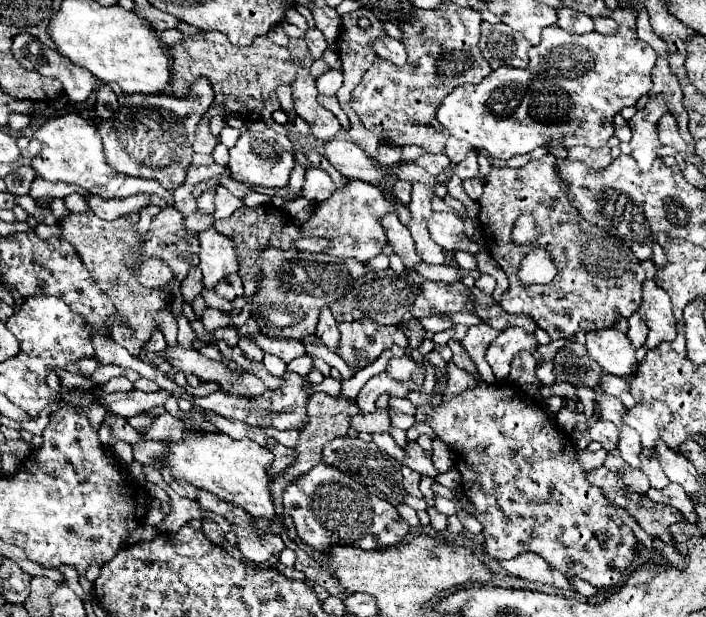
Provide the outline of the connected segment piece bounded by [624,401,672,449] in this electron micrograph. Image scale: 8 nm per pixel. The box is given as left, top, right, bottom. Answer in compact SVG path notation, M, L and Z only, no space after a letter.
M652 401L638 403L634 409L628 409L624 415L624 423L640 433L644 449L654 449L656 441L660 439L660 429L670 421L670 417L672 413L664 403Z

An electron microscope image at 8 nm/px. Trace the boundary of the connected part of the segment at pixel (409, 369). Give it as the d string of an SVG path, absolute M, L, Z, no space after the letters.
M404 355L404 357L394 357L388 361L386 373L394 379L400 381L412 381L414 373L424 373L424 369L416 363L416 359L412 355Z

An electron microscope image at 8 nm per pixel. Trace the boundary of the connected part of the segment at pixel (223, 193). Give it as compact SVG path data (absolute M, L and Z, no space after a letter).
M216 187L216 209L214 209L214 219L224 219L230 217L236 209L244 205L242 199L234 197L226 187Z

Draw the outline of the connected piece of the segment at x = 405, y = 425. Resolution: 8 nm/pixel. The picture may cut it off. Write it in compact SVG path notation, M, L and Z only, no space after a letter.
M396 413L390 418L390 421L394 427L400 428L405 431L407 431L411 427L414 427L414 424L416 422L413 416L403 413Z

